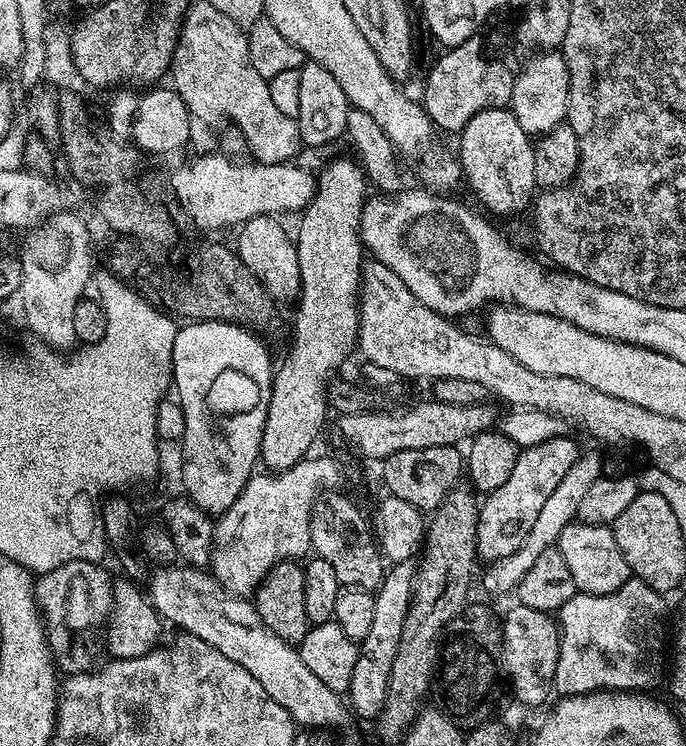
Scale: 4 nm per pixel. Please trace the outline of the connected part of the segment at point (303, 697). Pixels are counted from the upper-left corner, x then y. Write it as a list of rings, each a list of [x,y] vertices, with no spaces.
[[[160,566],[153,572],[156,573],[153,574],[148,588],[146,587],[146,592],[161,621],[168,623],[169,620],[174,627],[180,628],[176,630],[194,638],[200,638],[202,642],[214,646],[214,650],[218,650],[218,654],[226,654],[226,658],[230,658],[230,662],[238,662],[238,666],[242,666],[242,670],[254,674],[254,678],[258,678],[262,690],[266,690],[266,694],[270,694],[270,698],[274,698],[274,702],[278,702],[278,706],[285,708],[290,714],[290,718],[301,729],[333,730],[332,728],[340,728],[347,722],[350,712],[341,693],[330,690],[330,686],[326,686],[326,682],[321,682],[306,667],[306,662],[302,662],[299,651],[293,645],[286,643],[285,640],[269,631],[251,599],[231,596],[207,571],[191,566]]]

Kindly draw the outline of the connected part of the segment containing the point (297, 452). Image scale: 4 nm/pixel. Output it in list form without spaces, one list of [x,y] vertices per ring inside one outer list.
[[[355,159],[332,160],[318,172],[316,192],[303,212],[299,213],[300,229],[294,232],[298,269],[301,270],[301,286],[296,308],[296,321],[292,324],[292,349],[282,368],[275,369],[272,378],[270,406],[266,414],[266,426],[262,430],[262,446],[259,463],[264,464],[269,473],[277,474],[290,470],[299,460],[305,459],[312,443],[324,428],[324,415],[330,412],[327,400],[327,381],[341,370],[340,363],[348,356],[348,351],[358,344],[360,314],[358,293],[360,291],[360,269],[362,245],[360,242],[360,215],[366,203],[366,177],[363,168]]]

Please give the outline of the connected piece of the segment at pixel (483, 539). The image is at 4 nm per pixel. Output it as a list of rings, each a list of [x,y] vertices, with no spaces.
[[[565,434],[555,436],[546,442],[538,442],[538,446],[530,446],[521,451],[518,462],[514,462],[514,471],[510,478],[498,486],[498,490],[487,493],[480,504],[480,517],[476,523],[476,555],[481,561],[495,562],[514,554],[518,546],[530,534],[534,527],[546,498],[566,478],[566,472],[580,456],[581,445],[578,446]]]

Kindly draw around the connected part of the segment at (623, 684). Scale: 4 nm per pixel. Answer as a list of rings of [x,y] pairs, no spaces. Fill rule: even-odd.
[[[629,578],[614,594],[590,594],[589,592],[577,591],[576,595],[570,598],[560,607],[558,613],[558,627],[560,629],[560,649],[558,650],[558,666],[554,670],[552,686],[557,697],[581,696],[591,692],[642,692],[647,693],[649,690],[656,690],[660,684],[660,679],[666,676],[666,649],[670,644],[670,612],[668,616],[668,604],[665,593],[654,590],[646,586],[646,582]]]

